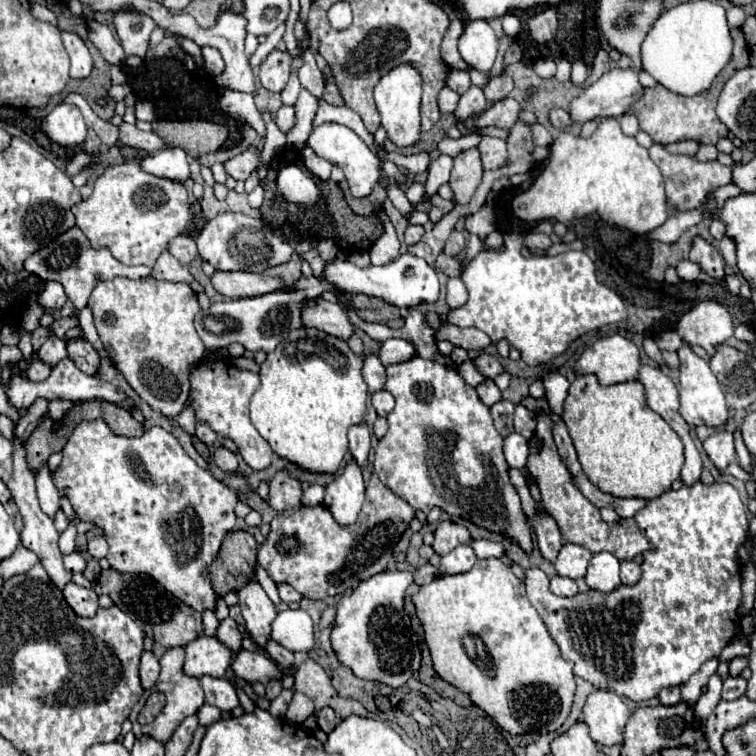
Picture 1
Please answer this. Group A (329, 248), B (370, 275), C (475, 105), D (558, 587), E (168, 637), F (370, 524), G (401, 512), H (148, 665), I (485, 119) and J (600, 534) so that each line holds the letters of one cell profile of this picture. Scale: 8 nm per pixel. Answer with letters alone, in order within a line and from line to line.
A
B
C
D
E
F G
H
I
J

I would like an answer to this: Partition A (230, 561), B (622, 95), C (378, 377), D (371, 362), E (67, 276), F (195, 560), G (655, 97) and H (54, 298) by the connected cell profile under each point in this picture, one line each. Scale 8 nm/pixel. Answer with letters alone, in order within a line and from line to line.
A
B
C D
E
F
G
H

